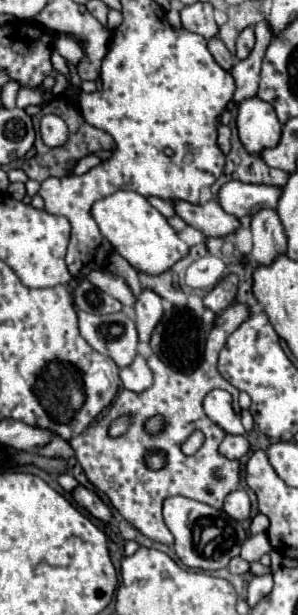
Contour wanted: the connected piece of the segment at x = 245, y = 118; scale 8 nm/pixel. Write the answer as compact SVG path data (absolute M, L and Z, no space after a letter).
M258 96L238 104L236 124L240 142L250 154L260 154L264 148L272 148L280 140L282 124L278 122L272 104L260 100Z

